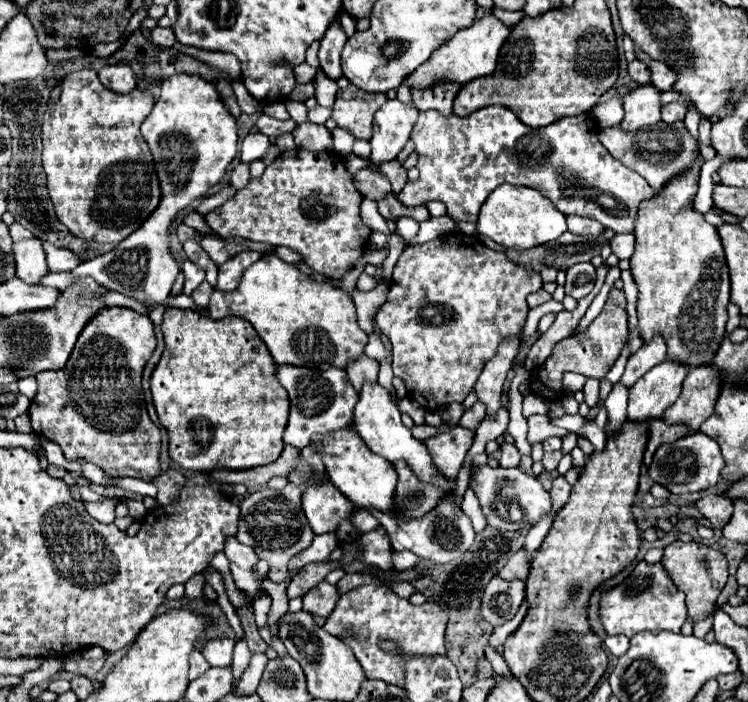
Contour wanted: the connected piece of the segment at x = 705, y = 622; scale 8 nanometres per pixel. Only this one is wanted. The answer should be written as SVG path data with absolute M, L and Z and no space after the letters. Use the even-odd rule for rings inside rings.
M718 607L714 609L712 615L709 615L708 617L706 617L706 619L703 619L702 621L699 621L694 625L693 634L696 637L703 639L705 635L711 630L714 620L714 613L716 613L717 610Z

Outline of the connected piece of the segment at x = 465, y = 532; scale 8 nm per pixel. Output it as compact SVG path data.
M444 499L436 509L432 509L432 513L414 519L410 523L400 523L396 531L396 543L392 545L396 551L408 549L418 557L430 559L434 563L450 563L452 559L466 553L466 549L474 543L474 537L476 533L472 529L470 519L464 515L464 511L458 509L454 503L450 503L448 499Z

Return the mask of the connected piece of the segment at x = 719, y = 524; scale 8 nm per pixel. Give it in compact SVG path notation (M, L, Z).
M706 495L694 505L702 513L702 517L706 517L712 523L714 529L722 529L732 517L732 499L724 495Z

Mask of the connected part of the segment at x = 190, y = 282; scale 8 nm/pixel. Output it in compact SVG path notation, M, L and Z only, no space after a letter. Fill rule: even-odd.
M188 259L184 261L182 271L184 271L184 275L186 275L186 281L184 281L184 293L190 295L190 293L204 281L206 273L204 273L204 269L200 269L196 263L192 263L192 261L188 261Z

